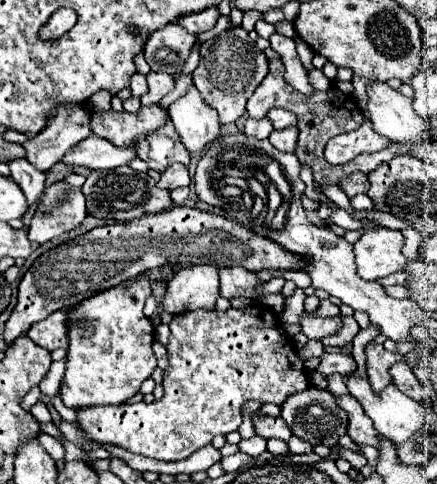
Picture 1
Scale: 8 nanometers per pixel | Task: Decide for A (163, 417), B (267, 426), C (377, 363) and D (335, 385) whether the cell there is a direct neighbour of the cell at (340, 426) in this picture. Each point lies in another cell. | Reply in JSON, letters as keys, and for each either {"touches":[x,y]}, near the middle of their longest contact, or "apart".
{"A":{"touches":[294,393]},"B":{"touches":[286,424]},"C":"apart","D":{"touches":[331,392]}}

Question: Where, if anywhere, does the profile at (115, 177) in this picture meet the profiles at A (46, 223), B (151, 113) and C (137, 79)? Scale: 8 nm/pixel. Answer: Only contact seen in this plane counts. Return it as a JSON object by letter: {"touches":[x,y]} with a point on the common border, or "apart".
{"A":{"touches":[86,200]},"B":"apart","C":"apart"}

